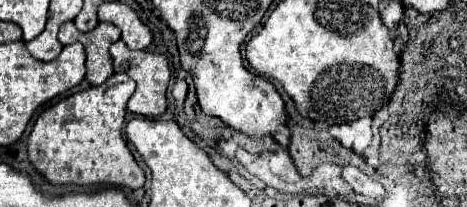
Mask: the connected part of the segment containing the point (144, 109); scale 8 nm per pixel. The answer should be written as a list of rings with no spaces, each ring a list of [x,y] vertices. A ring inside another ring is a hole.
[[[116,41],[110,47],[110,55],[112,55],[112,61],[114,61],[114,71],[116,73],[126,73],[130,79],[136,81],[136,91],[128,99],[128,109],[136,115],[160,117],[166,111],[166,87],[168,87],[168,81],[170,81],[168,59],[160,53],[128,49],[122,41]]]

